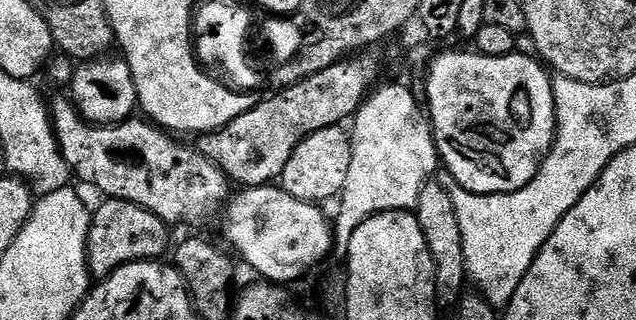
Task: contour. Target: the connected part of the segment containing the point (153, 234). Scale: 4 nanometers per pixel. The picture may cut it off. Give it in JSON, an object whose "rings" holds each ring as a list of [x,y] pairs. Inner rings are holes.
{"rings":[[[128,200],[102,201],[104,204],[94,209],[91,217],[91,229],[87,239],[87,267],[95,278],[106,278],[123,264],[132,264],[138,260],[159,260],[162,252],[172,243],[169,225],[157,214],[145,210]]]}

